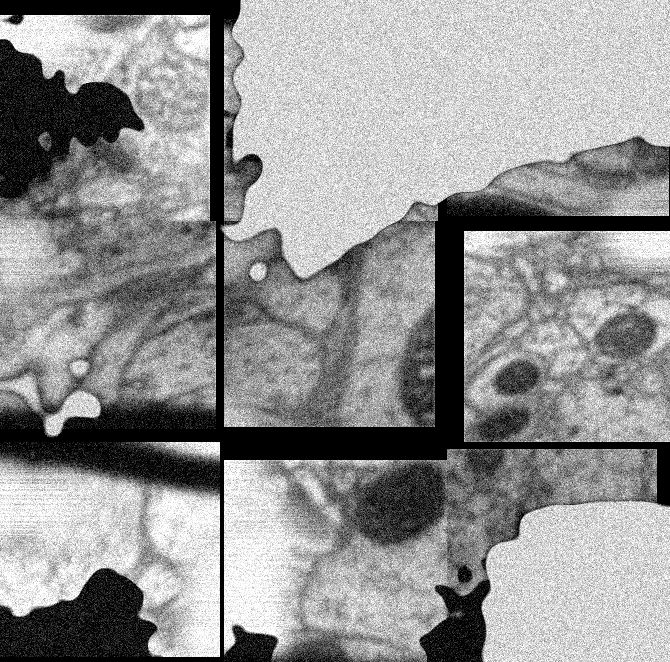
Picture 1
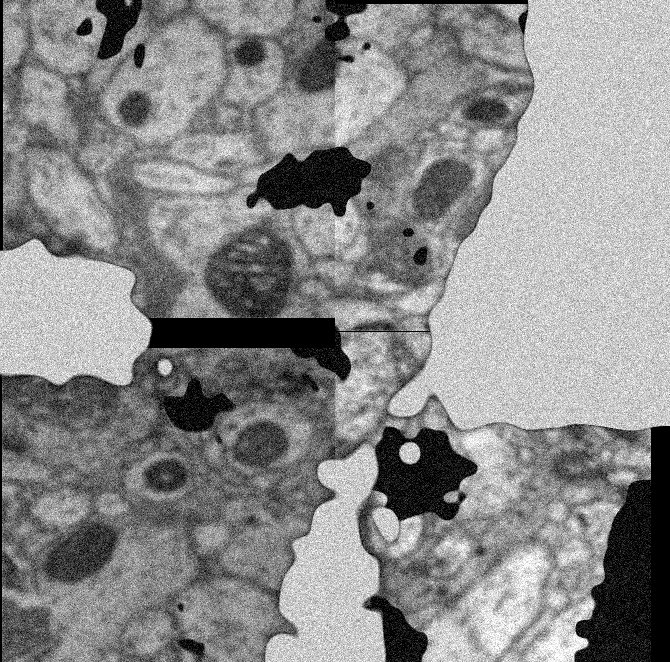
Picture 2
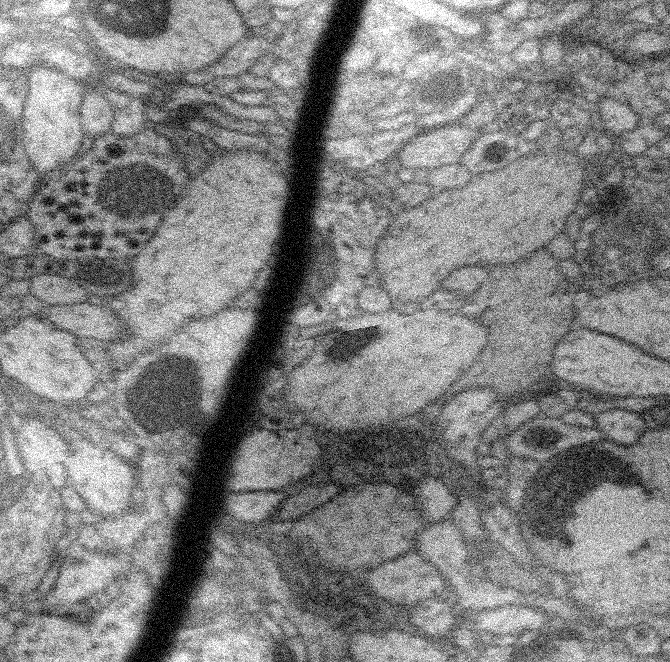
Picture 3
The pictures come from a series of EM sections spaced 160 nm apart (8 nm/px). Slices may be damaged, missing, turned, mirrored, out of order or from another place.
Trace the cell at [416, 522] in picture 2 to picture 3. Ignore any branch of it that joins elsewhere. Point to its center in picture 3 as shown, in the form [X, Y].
[51, 126]

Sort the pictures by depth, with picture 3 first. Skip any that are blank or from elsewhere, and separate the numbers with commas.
3, 2, 1

